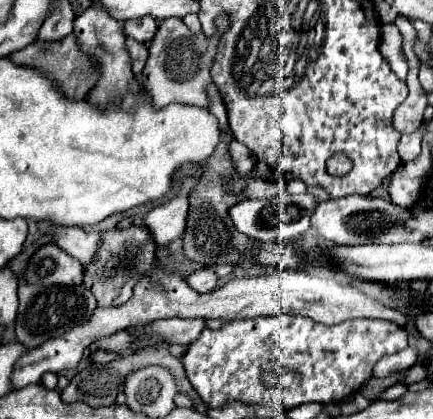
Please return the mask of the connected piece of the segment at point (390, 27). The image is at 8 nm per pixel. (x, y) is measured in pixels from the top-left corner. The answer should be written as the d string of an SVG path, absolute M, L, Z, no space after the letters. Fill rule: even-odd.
M387 23L383 25L385 29L381 29L381 55L383 59L389 63L391 71L405 81L407 73L409 73L409 65L407 65L407 57L403 53L403 35L401 31L395 27L395 23Z

